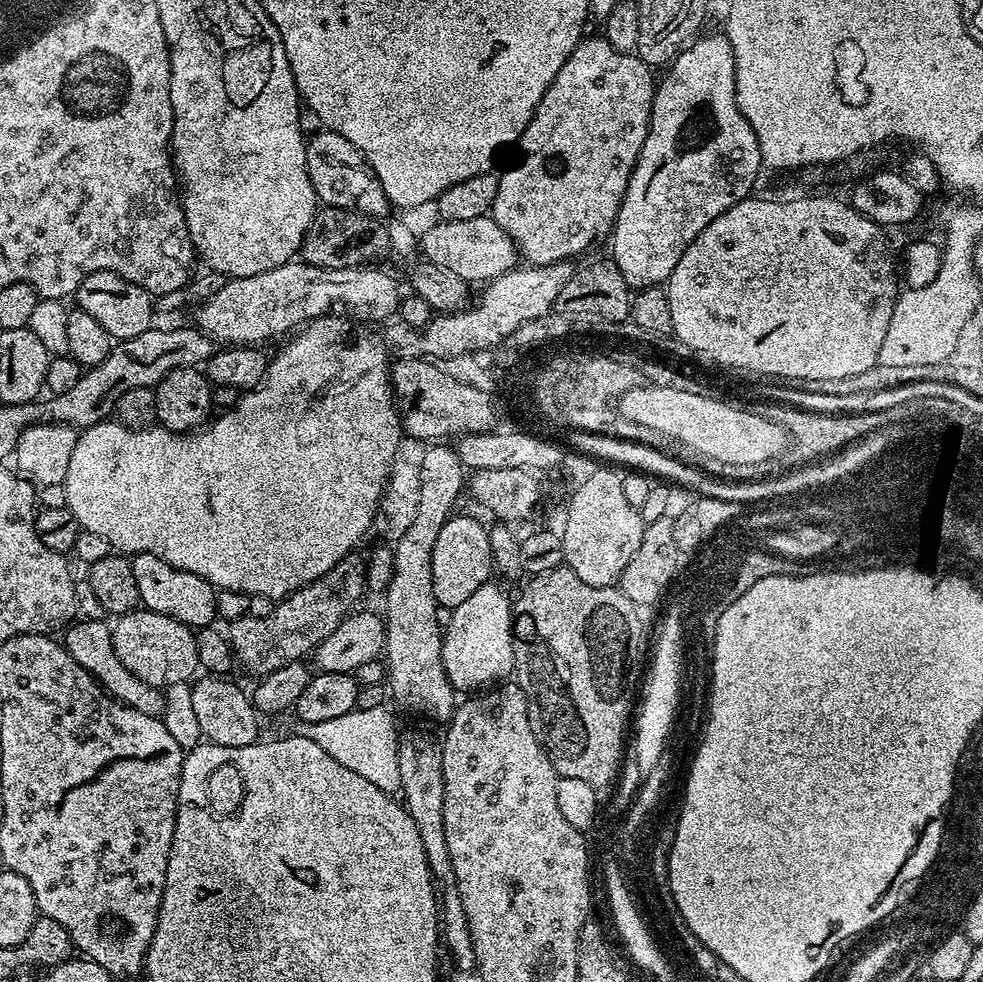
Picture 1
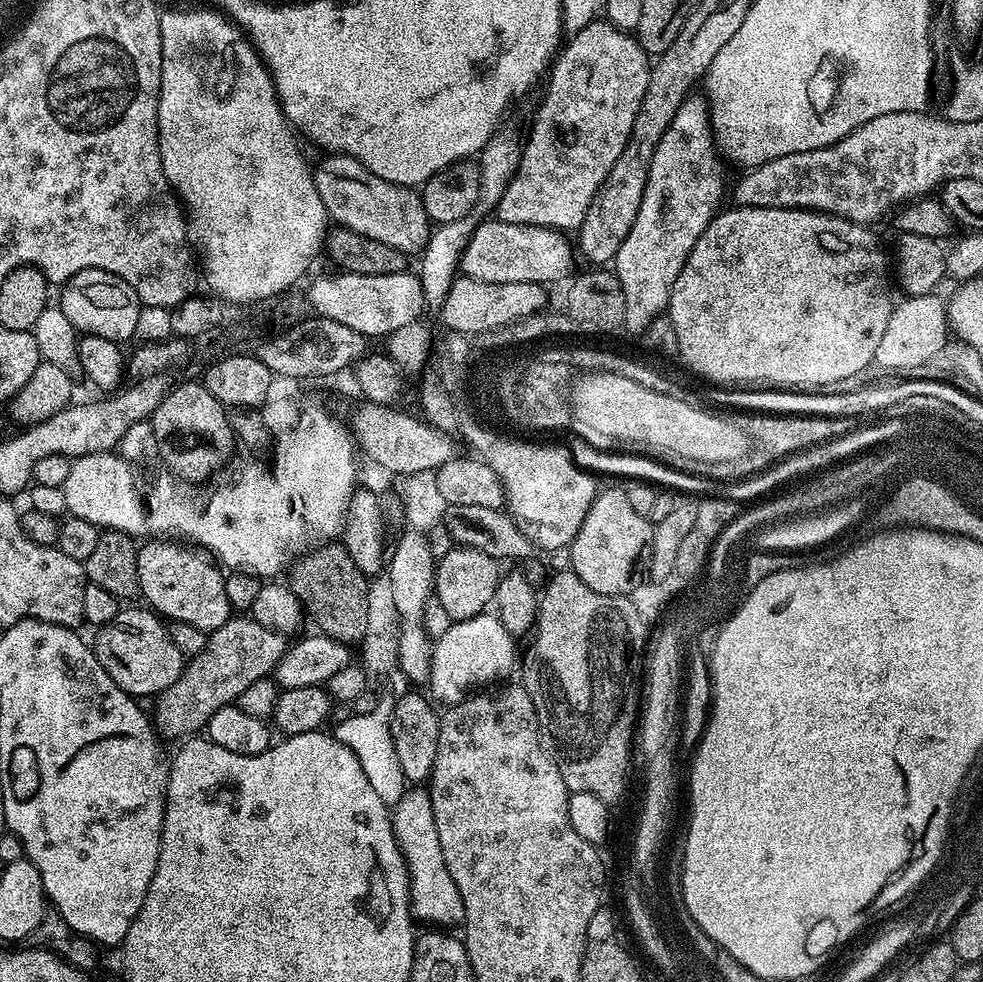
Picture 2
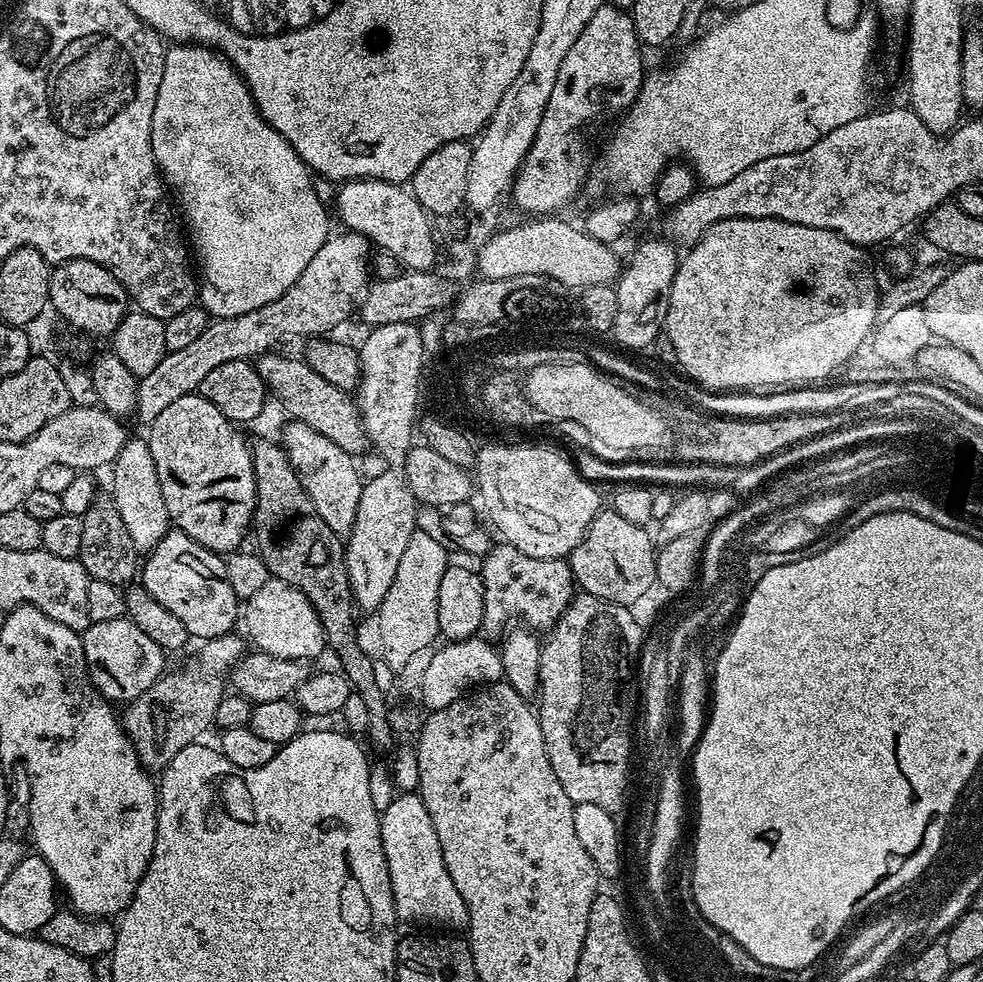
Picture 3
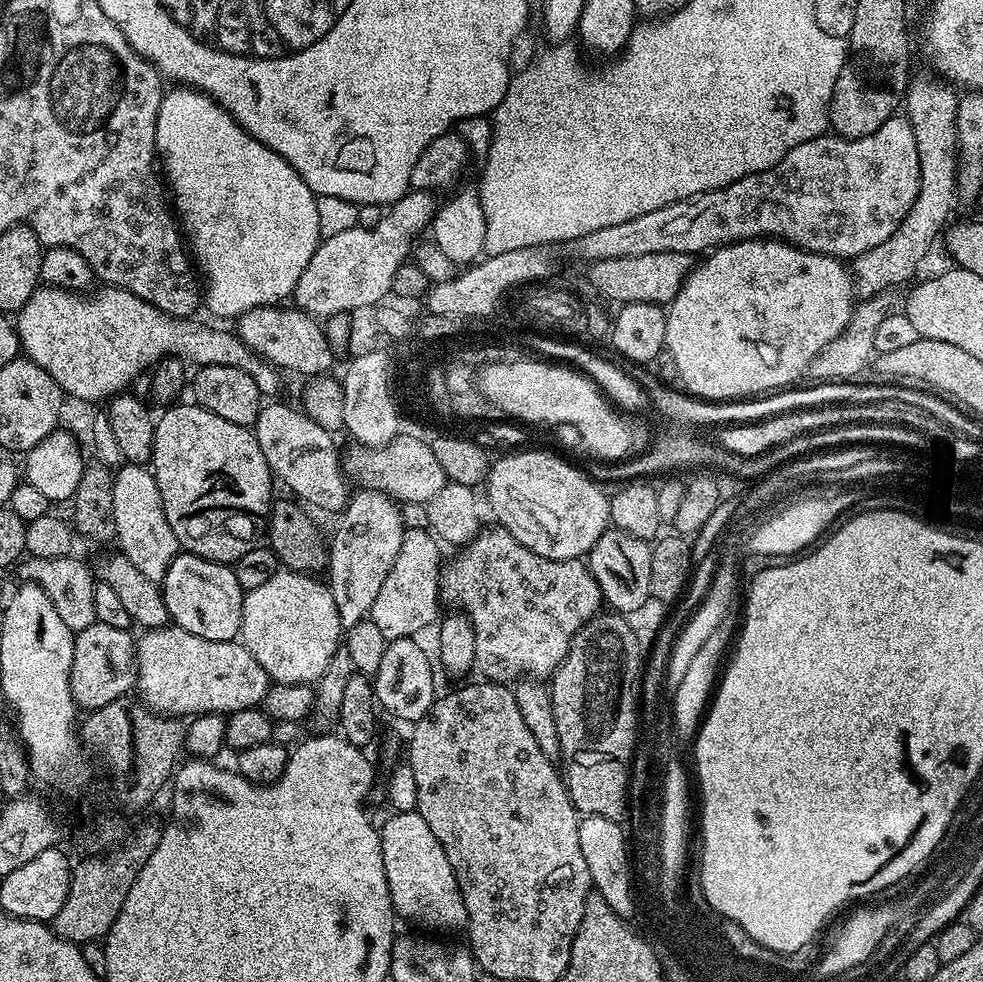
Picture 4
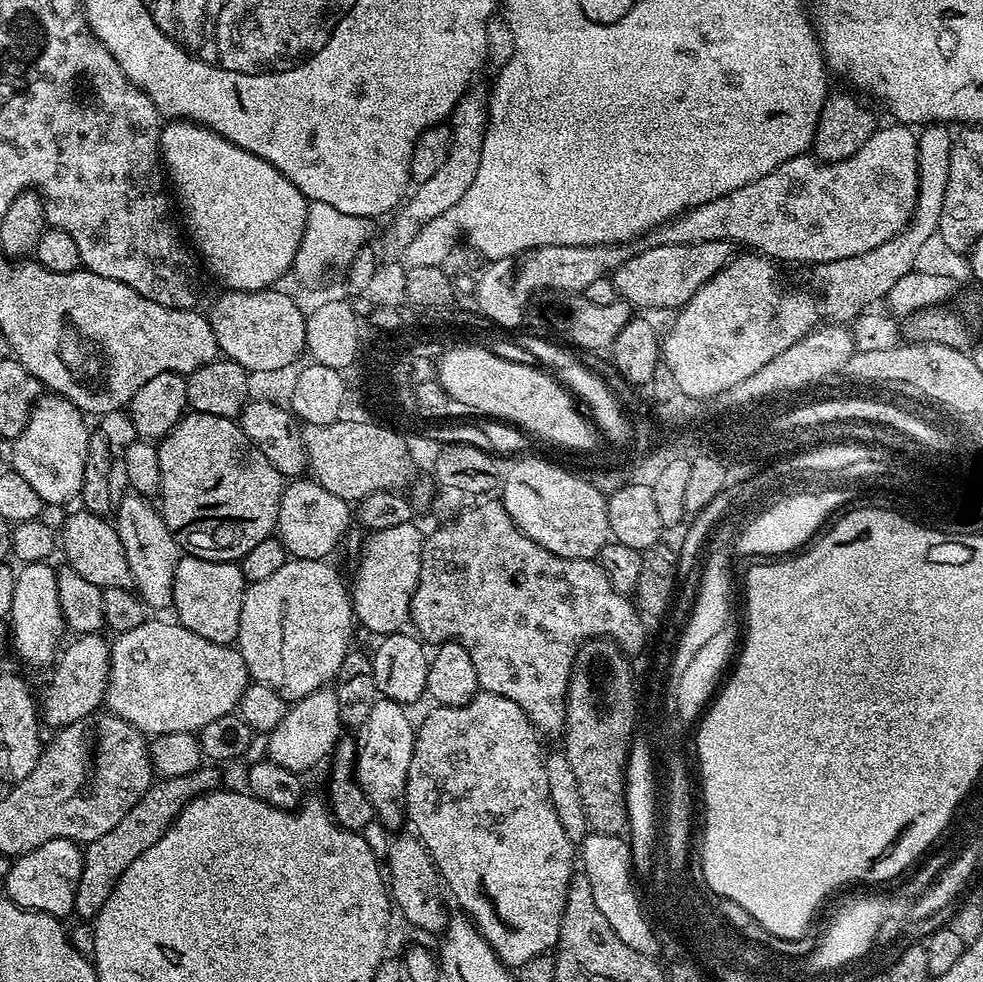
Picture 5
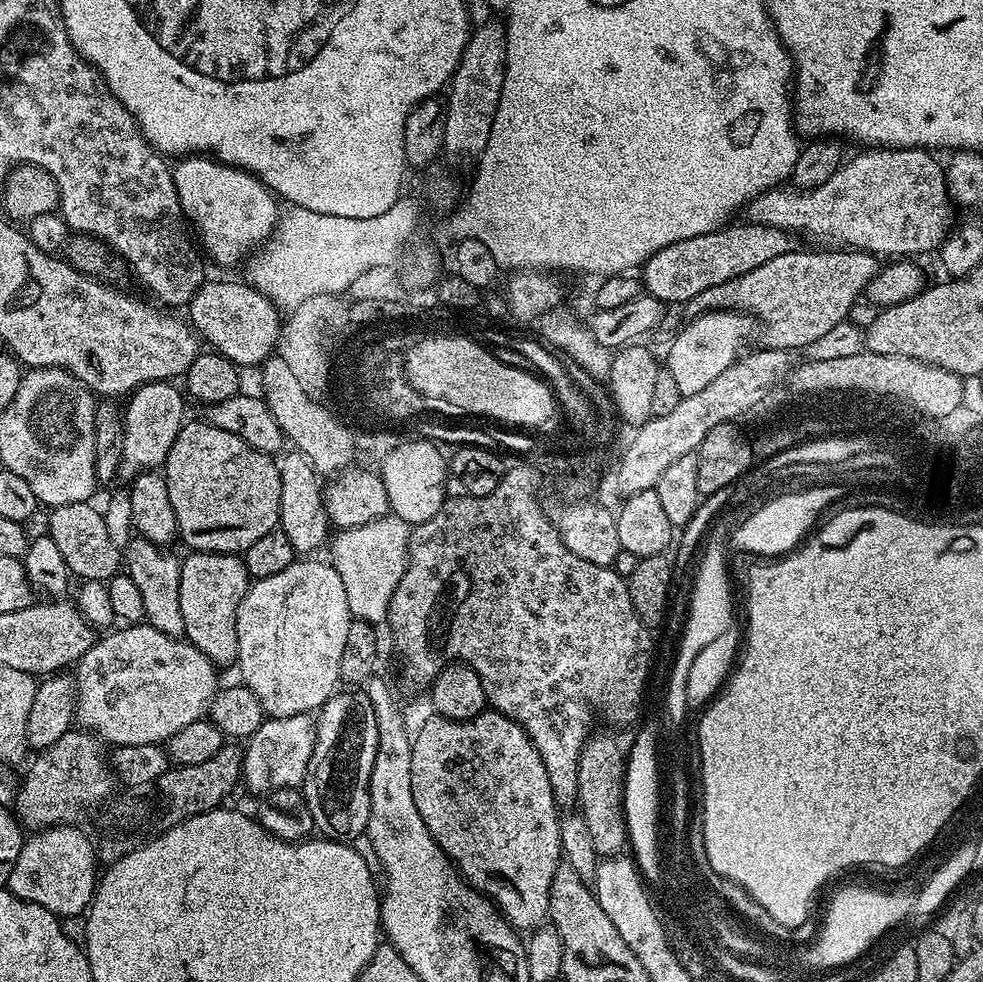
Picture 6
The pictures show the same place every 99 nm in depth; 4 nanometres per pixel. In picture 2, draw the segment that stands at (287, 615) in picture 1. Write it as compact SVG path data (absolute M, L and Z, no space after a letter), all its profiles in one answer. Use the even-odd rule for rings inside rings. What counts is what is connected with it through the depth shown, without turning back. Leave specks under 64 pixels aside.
M244 614L229 618L220 628L212 629L207 646L185 663L178 682L159 693L155 701L156 716L154 712L159 731L165 737L184 736L180 738L199 733L196 731L199 728L201 731L219 708L239 701L246 686L254 686L254 682L273 675L276 663L290 647L284 638L283 631L268 628Z

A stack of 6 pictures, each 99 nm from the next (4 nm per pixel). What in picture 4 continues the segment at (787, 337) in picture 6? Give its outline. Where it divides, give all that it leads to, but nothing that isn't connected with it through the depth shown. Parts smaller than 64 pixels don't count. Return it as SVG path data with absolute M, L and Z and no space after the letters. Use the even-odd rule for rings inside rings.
M935 75L920 76L911 81L906 93L906 119L914 130L914 142L918 151L919 164L919 192L914 200L914 205L907 212L894 234L885 242L879 243L873 249L864 251L861 255L853 257L850 271L853 277L853 287L861 299L868 299L883 291L892 290L892 287L906 283L915 277L918 263L925 255L928 248L934 244L951 221L950 214L954 208L955 200L958 200L958 187L956 183L958 172L958 142L955 115L958 114L958 96L951 83L937 78Z

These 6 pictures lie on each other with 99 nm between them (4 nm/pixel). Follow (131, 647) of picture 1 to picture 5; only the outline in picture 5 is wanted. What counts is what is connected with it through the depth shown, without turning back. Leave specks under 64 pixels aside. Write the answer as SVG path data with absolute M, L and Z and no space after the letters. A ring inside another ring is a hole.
M100 634L76 636L63 645L48 680L48 689L42 700L42 720L52 730L59 730L78 722L83 716L90 716L104 704L108 692L108 673L112 662L112 650L109 641Z

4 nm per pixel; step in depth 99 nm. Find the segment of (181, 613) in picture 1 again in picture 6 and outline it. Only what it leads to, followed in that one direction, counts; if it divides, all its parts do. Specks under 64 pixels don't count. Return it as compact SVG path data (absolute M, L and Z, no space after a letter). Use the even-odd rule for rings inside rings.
M193 552L187 553L188 557L183 557L180 560L180 585L178 586L178 602L182 606L182 622L184 623L184 636L188 643L193 644L198 650L202 650L202 654L206 654L206 658L210 658L213 664L217 666L223 666L223 664L230 665L237 659L239 654L238 648L238 634L236 633L236 619L238 618L239 604L242 602L244 596L248 592L250 585L250 577L246 566L244 565L243 559L239 555L231 552Z

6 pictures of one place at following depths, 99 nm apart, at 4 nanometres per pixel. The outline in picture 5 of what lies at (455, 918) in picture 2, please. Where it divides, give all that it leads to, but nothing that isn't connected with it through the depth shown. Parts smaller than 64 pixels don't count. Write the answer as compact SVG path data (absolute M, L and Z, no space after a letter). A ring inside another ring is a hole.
M407 835L398 839L395 837L388 845L386 868L391 899L397 911L401 911L412 925L430 932L443 931L450 916L449 913L446 914L440 898L442 884L439 872L436 871L423 844L413 835Z

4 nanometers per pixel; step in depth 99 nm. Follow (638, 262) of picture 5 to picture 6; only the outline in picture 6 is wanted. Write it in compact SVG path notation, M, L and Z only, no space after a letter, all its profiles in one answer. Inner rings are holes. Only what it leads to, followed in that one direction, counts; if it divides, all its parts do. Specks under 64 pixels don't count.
M749 220L744 224L736 223L729 223L695 238L683 239L682 242L671 243L658 250L640 270L640 280L647 295L654 296L665 304L687 304L703 290L721 285L730 278L740 277L781 254L797 249L797 239L778 227L762 226Z

